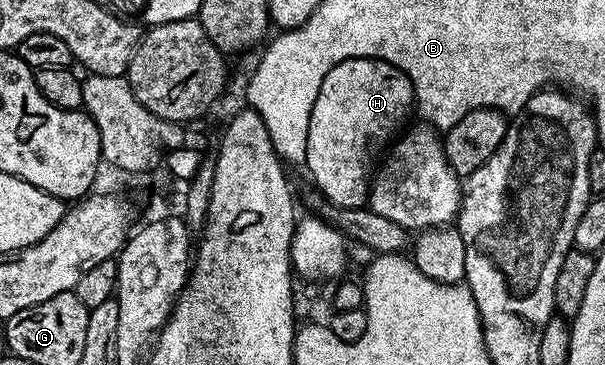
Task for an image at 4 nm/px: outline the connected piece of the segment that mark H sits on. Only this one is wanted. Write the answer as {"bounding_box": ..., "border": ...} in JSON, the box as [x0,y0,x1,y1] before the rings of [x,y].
{"bounding_box":[304,57,413,209],"border":[[[351,57],[333,67],[322,79],[314,111],[310,111],[304,160],[325,202],[347,209],[367,206],[372,178],[413,109],[412,84],[398,67],[374,57]]]}

